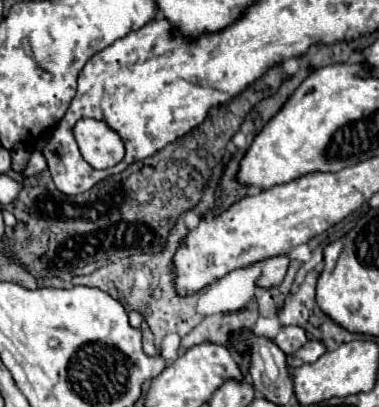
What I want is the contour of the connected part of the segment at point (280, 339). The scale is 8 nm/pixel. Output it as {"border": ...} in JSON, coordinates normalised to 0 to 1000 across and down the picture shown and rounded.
{"border":[[[778,799],[773,803],[741,803],[736,823],[726,828],[726,843],[741,853],[741,862],[752,862],[763,872],[810,843],[810,823],[794,803],[778,803]]]}

